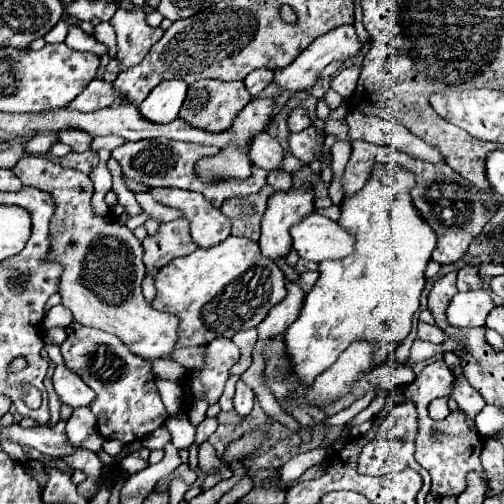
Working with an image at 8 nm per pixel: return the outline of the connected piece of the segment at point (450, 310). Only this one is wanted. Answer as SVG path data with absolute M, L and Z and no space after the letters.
M485 289L457 293L447 307L447 321L455 327L479 327L485 325L495 301Z

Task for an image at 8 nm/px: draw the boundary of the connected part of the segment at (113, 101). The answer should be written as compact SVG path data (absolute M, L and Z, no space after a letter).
M95 79L87 85L87 89L83 89L83 93L71 101L69 109L77 109L83 113L89 111L99 111L105 107L113 107L113 105L125 105L129 103L127 97L123 97L123 93L115 91L115 87L103 79Z

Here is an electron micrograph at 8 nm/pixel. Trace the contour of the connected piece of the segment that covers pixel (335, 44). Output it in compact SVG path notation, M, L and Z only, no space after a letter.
M353 25L337 27L337 29L333 29L333 31L317 37L317 39L311 43L311 47L307 47L307 49L295 59L295 63L291 63L291 65L275 71L275 83L277 83L279 87L291 89L291 91L309 91L309 89L313 87L313 83L317 81L319 71L321 71L325 65L329 65L329 63L333 63L333 61L347 61L347 59L355 57L355 55L361 51L361 47L363 47L363 43L357 39Z

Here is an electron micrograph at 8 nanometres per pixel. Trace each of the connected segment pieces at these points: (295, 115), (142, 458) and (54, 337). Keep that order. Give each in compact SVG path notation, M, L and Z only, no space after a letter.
M295 109L289 115L287 123L289 123L289 131L291 133L299 133L299 131L303 131L303 129L307 129L311 125L311 119L309 119L309 115L307 115L305 109Z
M145 447L143 449L137 449L135 453L131 453L129 457L125 457L125 459L119 461L119 469L123 473L127 473L127 475L139 473L141 469L145 469L149 465L147 459L149 459L149 449L145 449Z
M53 327L47 331L47 337L45 337L45 345L61 345L65 341L65 329L63 327Z

